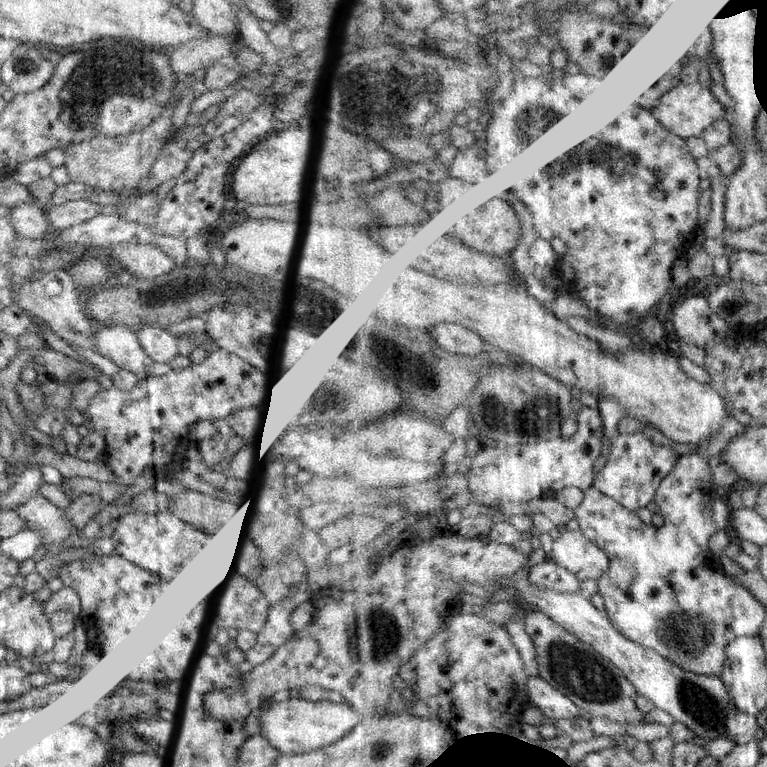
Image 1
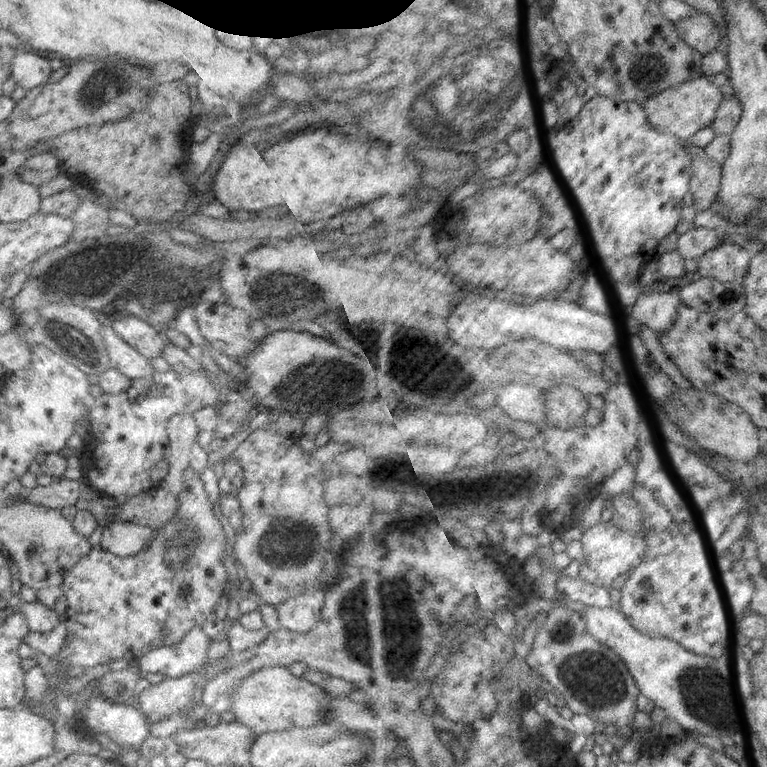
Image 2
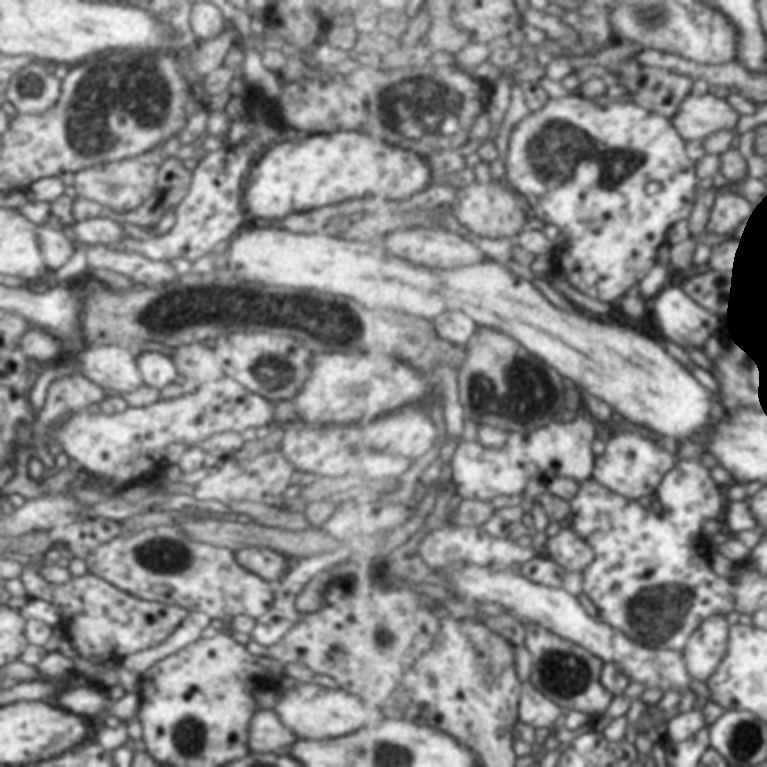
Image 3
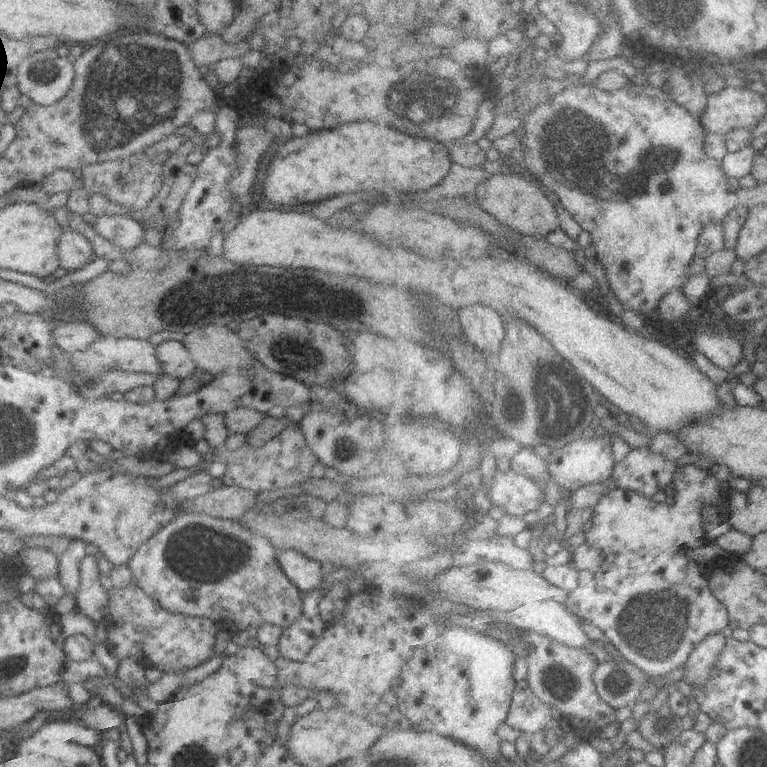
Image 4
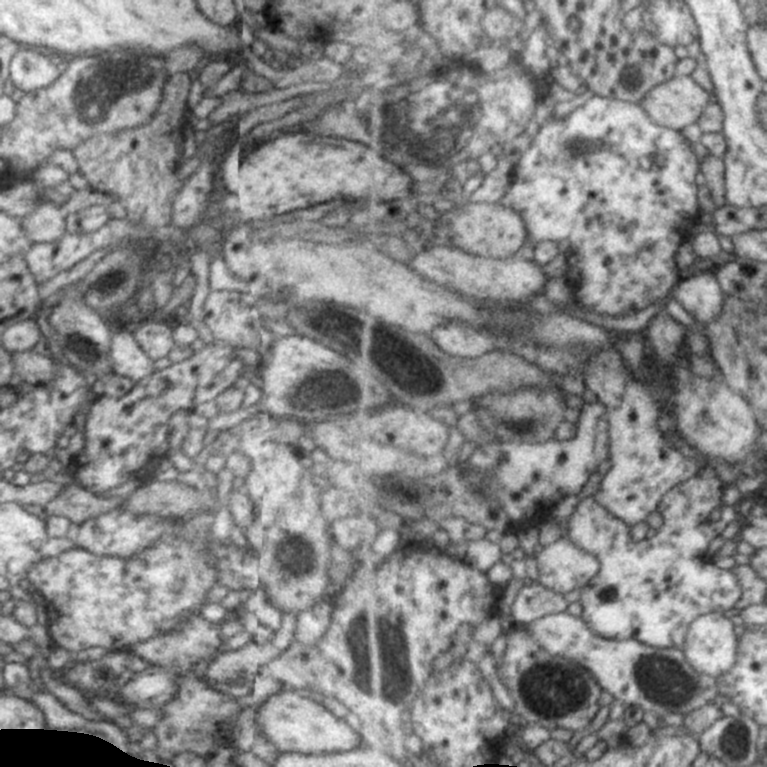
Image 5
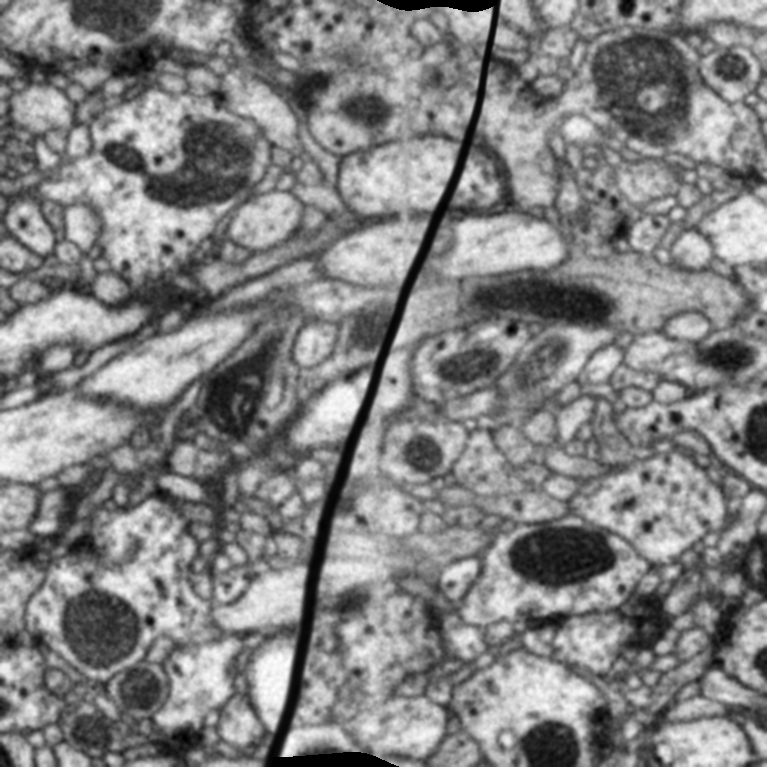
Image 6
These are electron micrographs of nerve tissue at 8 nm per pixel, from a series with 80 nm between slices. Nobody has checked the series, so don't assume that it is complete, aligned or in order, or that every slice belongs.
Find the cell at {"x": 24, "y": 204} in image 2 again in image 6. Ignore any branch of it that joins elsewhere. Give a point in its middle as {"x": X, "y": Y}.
{"x": 693, "y": 251}

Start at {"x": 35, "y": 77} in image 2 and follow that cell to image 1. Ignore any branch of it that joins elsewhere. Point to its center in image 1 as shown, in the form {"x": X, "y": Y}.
{"x": 23, "y": 71}

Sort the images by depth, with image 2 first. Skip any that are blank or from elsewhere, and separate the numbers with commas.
2, 5, 1, 3, 4, 6

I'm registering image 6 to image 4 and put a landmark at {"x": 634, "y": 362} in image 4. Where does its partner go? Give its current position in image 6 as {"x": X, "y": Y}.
{"x": 154, "y": 361}

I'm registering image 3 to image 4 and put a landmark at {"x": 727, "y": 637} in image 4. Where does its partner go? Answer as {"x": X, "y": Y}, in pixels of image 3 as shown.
{"x": 731, "y": 624}

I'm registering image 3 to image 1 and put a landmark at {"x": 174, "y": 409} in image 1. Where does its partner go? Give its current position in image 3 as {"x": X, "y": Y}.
{"x": 159, "y": 433}

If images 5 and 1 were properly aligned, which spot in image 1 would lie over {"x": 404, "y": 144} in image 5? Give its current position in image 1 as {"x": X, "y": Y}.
{"x": 366, "y": 116}

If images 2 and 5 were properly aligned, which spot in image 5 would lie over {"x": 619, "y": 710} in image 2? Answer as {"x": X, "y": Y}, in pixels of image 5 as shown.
{"x": 579, "y": 712}

